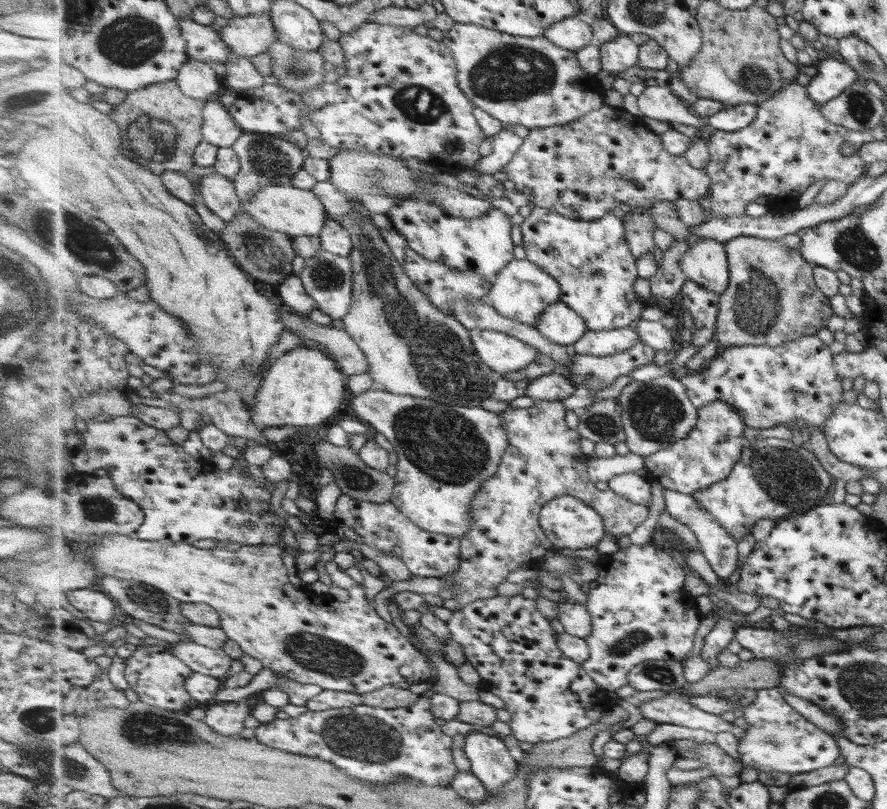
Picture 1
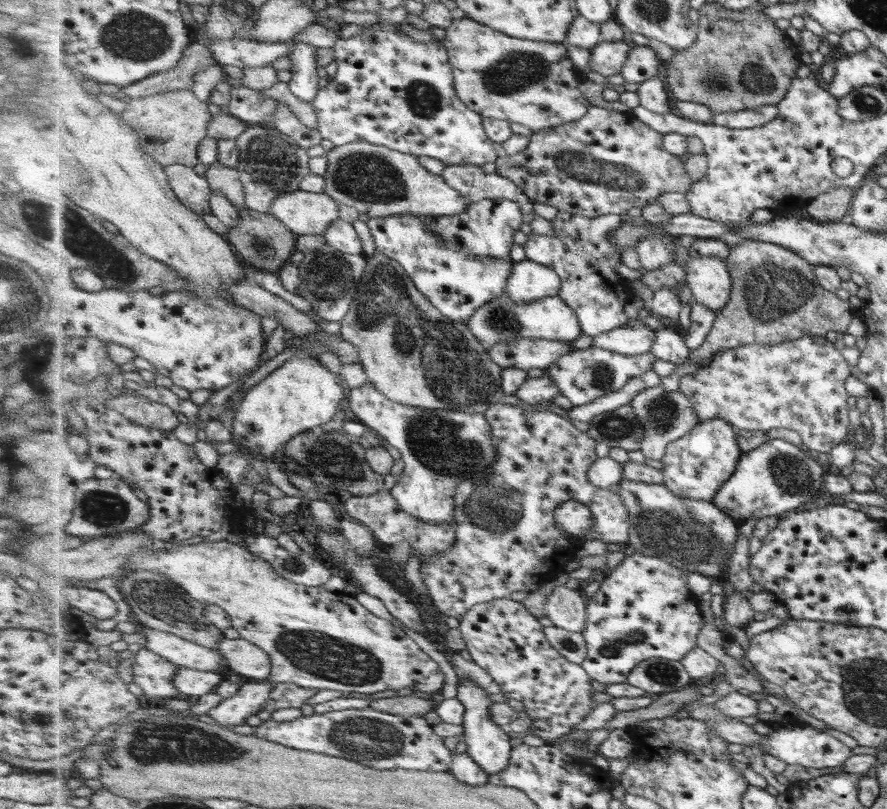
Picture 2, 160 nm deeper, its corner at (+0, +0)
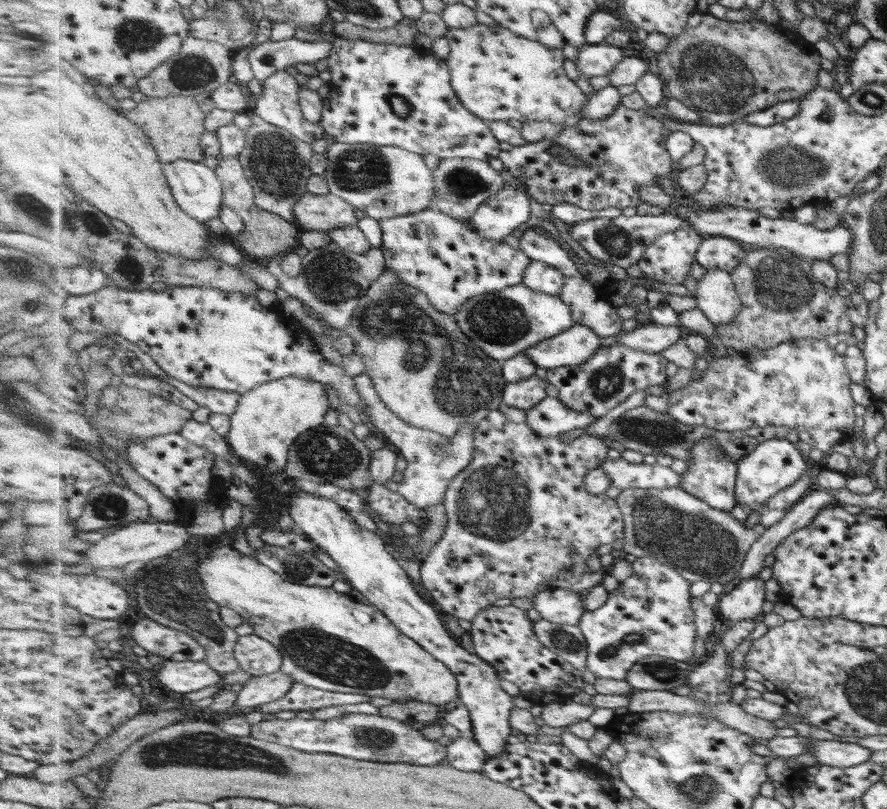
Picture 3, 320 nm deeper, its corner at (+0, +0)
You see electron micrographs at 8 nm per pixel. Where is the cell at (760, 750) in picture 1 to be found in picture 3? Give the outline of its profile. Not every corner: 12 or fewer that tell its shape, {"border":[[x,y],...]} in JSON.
{"border":[[810,739],[817,764],[852,767],[870,758],[854,743]]}

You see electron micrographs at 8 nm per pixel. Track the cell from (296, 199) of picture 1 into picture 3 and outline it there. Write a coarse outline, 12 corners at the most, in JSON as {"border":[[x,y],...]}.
{"border":[[308,192],[293,209],[301,230],[358,226],[355,208]]}

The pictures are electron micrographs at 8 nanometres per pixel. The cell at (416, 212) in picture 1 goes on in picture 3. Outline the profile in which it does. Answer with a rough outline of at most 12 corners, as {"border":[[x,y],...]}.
{"border":[[521,179],[490,196],[467,219],[486,239],[505,240],[531,220]]}

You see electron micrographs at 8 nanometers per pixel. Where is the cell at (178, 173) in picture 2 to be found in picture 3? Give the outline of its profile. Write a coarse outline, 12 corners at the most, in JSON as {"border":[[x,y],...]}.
{"border":[[202,161],[164,163],[177,204],[206,223],[220,218],[223,183]]}

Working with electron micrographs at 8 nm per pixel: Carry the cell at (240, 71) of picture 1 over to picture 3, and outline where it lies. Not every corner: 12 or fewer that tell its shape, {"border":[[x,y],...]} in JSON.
{"border":[[295,76],[261,83],[252,112],[309,144],[325,136],[304,117]]}

